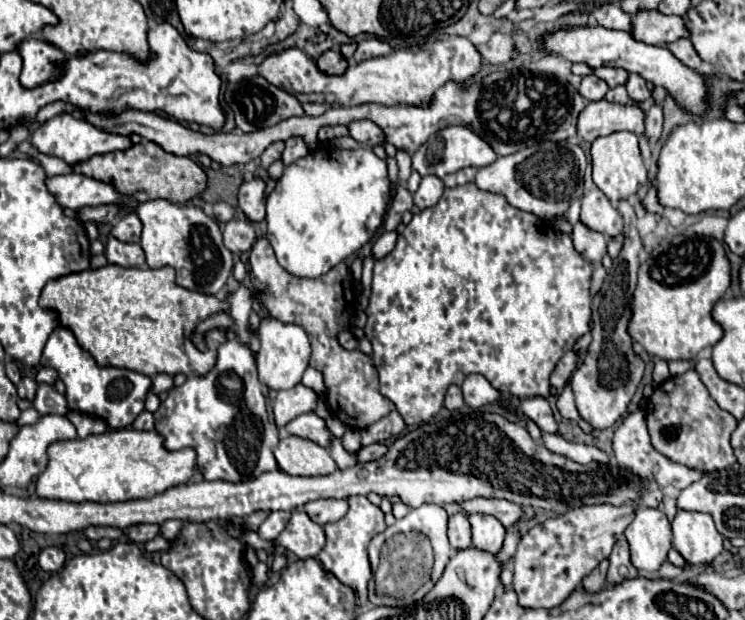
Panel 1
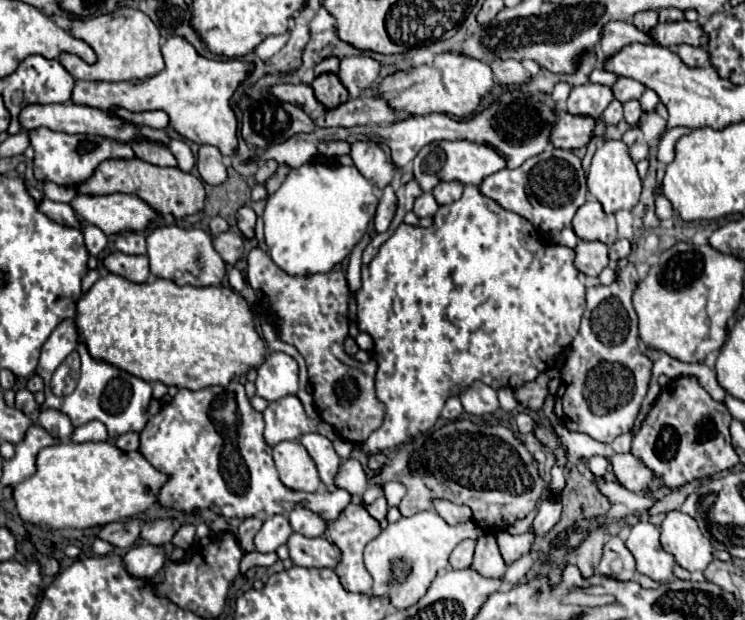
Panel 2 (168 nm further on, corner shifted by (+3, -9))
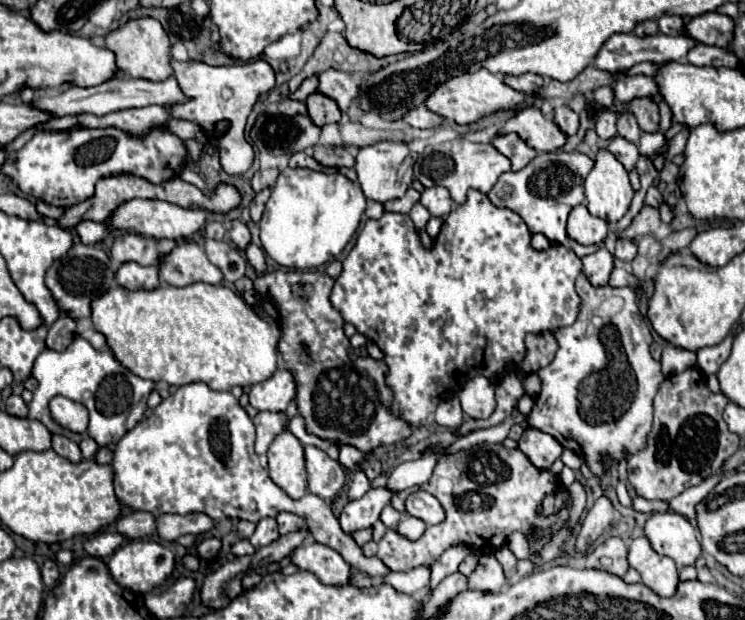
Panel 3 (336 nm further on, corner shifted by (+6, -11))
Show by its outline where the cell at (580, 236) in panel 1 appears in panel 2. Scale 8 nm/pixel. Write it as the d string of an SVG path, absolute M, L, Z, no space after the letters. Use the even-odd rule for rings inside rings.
M580 240L574 248L576 252L576 268L586 276L596 278L608 266L608 246L602 242L586 242Z

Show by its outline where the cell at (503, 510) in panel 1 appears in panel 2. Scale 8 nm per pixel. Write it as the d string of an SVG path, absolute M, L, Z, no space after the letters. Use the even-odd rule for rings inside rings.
M434 500L434 510L452 526L468 522L468 520L476 522L472 518L472 510L468 510L468 506L456 506L456 504L448 502L448 500Z

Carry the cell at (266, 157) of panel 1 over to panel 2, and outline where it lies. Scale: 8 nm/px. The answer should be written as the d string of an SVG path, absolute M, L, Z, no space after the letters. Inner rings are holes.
M268 160L266 164L262 164L262 166L258 166L258 170L256 170L256 180L258 182L266 182L274 172L276 172L276 168L278 168L278 162L276 160Z

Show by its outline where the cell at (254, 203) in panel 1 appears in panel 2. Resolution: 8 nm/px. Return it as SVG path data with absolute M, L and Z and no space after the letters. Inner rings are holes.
M242 206L236 212L236 220L238 220L238 228L246 238L254 238L254 224L256 224L256 212L250 206Z

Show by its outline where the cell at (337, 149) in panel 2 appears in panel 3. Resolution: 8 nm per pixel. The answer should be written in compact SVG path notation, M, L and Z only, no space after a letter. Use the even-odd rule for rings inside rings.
M315 146L313 148L313 158L327 168L353 168L355 158L351 156L351 152L343 146Z

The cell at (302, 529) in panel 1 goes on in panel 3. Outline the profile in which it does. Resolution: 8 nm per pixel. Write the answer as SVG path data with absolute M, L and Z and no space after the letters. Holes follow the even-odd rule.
M319 542L303 544L293 554L293 564L313 572L327 586L345 586L351 582L351 566L329 546Z

